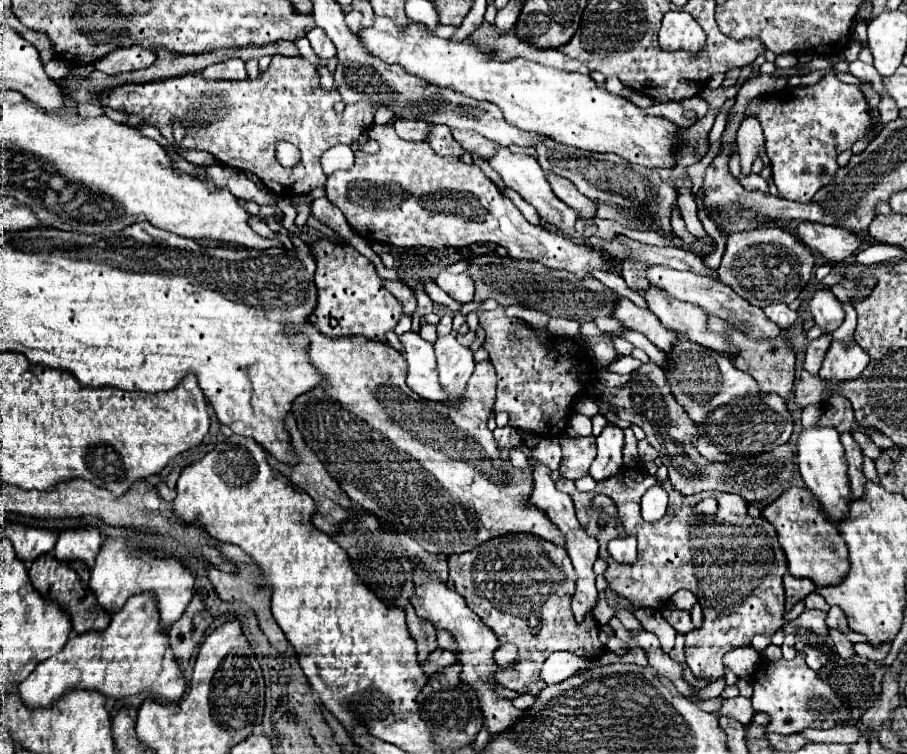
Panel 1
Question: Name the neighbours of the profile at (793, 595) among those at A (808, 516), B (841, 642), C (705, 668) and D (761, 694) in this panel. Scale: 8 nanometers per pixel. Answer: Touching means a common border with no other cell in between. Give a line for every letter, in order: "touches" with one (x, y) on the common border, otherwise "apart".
A: touches (803, 577)
B: apart
C: touches (784, 591)
D: apart

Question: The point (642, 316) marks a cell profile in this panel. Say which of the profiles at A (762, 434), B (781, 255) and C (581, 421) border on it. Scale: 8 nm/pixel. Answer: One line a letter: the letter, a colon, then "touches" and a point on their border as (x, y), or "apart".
A: touches (672, 342)
B: apart
C: apart

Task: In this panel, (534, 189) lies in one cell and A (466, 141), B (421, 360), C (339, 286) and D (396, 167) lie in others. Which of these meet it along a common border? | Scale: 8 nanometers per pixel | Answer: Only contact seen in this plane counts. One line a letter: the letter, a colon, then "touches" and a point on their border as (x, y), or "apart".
A: touches (492, 154)
B: apart
C: apart
D: touches (577, 242)

